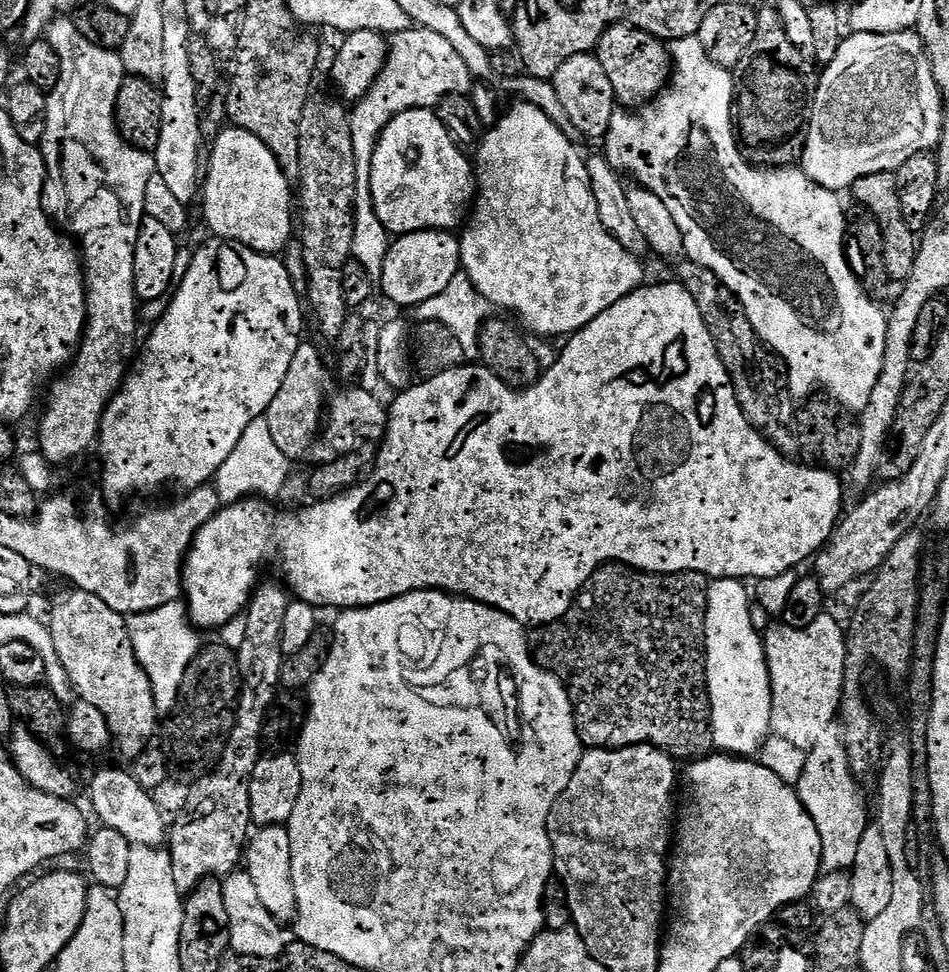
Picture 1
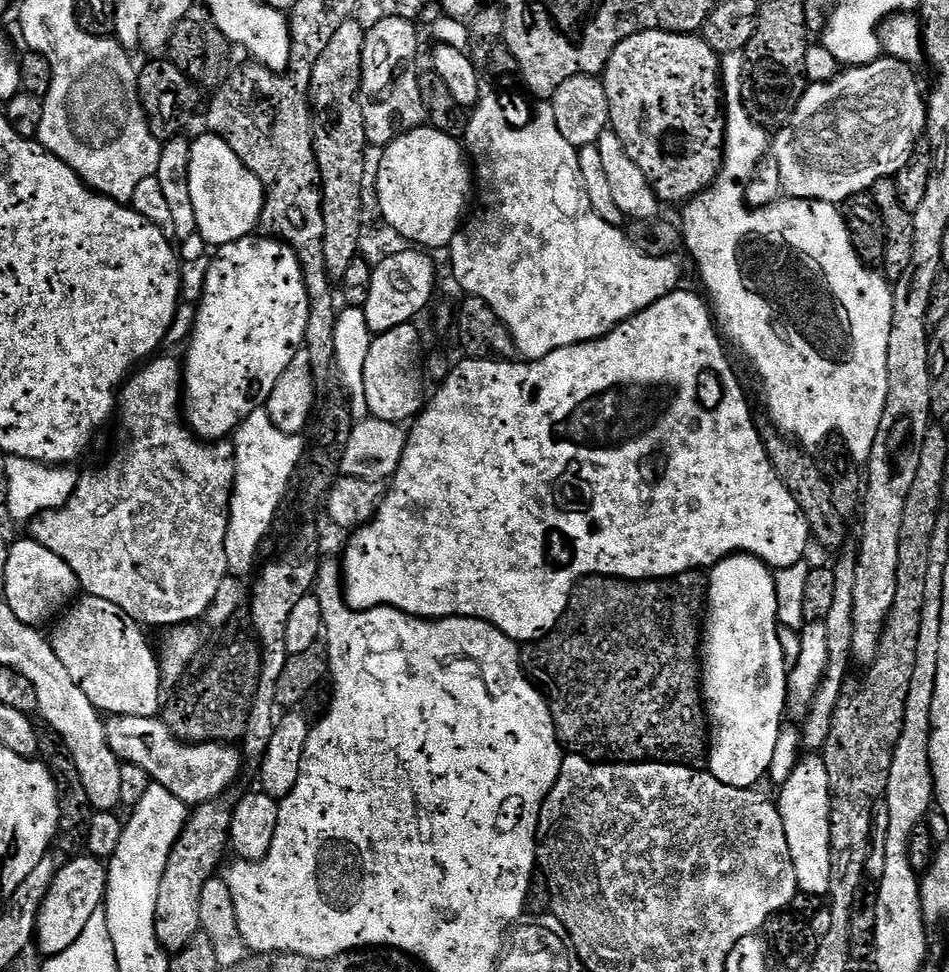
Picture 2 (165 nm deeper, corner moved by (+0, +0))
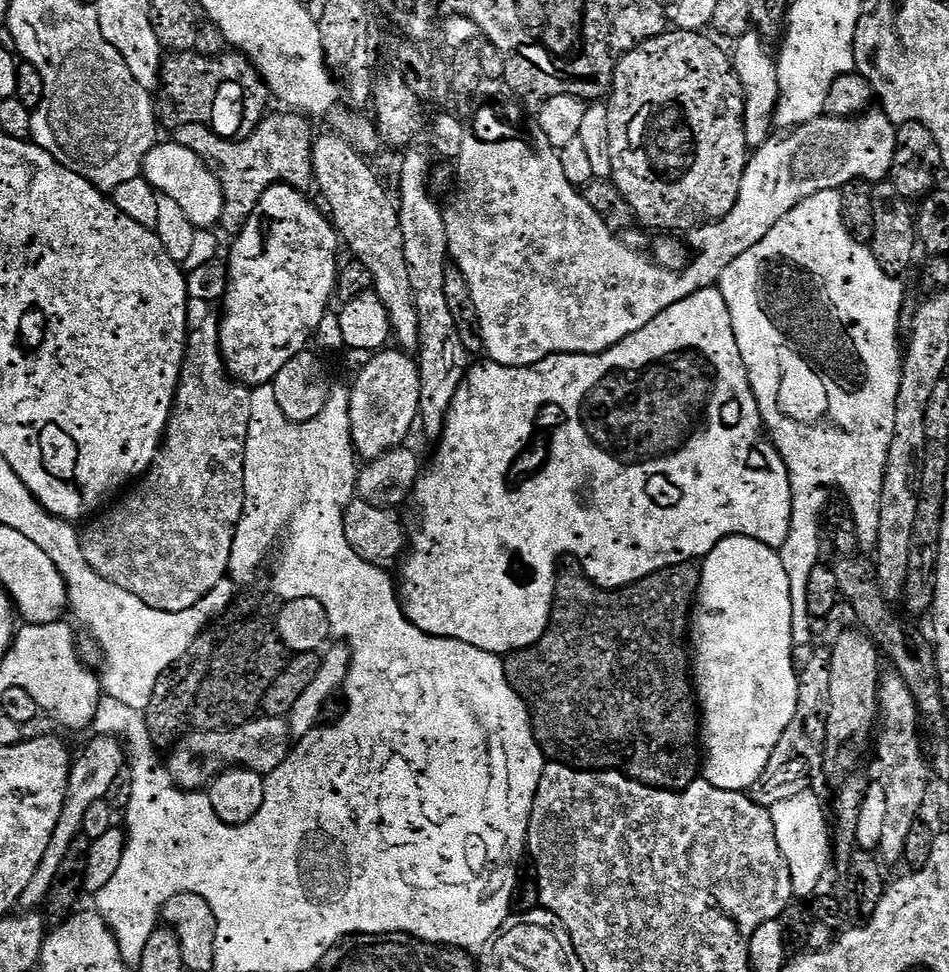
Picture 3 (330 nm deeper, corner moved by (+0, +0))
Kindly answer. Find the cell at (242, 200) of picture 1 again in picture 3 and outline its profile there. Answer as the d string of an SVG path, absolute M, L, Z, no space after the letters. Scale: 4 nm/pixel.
M158 142L148 151L142 165L142 175L150 182L161 196L174 198L178 206L186 213L186 218L198 230L212 230L222 218L224 191L215 171L194 150L186 150L186 146L178 146L174 142Z

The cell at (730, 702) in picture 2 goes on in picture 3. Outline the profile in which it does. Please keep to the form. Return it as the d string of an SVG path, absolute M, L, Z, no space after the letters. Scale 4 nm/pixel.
M727 536L722 542L718 542L718 546L714 546L714 550L710 550L708 555L708 569L700 573L700 591L704 593L704 596L700 596L700 612L696 612L696 672L700 672L700 696L704 696L704 703L700 708L702 713L702 776L707 780L710 786L714 786L718 790L726 790L727 792L742 792L747 793L757 782L759 776L767 768L767 763L770 762L770 754L773 753L776 743L780 739L783 733L786 731L786 726L789 726L793 721L794 710L798 705L798 664L792 661L792 651L794 651L794 645L792 642L792 599L790 598L790 578L786 578L786 570L782 567L782 558L779 551L770 546L766 546L762 542L758 542L754 538L749 536Z

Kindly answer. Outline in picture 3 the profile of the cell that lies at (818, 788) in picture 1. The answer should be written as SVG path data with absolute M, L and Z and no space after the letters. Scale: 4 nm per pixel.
M804 791L770 809L776 841L790 870L791 891L796 891L800 898L812 898L821 891L820 883L828 872L828 860L830 864L834 852L830 843L830 822L824 818L824 804L813 792Z

